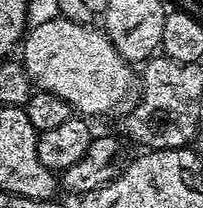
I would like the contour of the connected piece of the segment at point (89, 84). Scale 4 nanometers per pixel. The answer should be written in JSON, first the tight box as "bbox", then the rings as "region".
{"bbox":[19,16,133,119],"region":[[[57,16],[47,23],[32,26],[23,38],[19,49],[19,60],[24,65],[27,75],[33,80],[38,90],[54,93],[68,103],[70,110],[79,112],[86,118],[94,119],[100,113],[109,113],[133,89],[133,69],[130,62],[119,55],[111,39],[100,28],[93,29],[92,24],[80,25],[71,19]]]}

